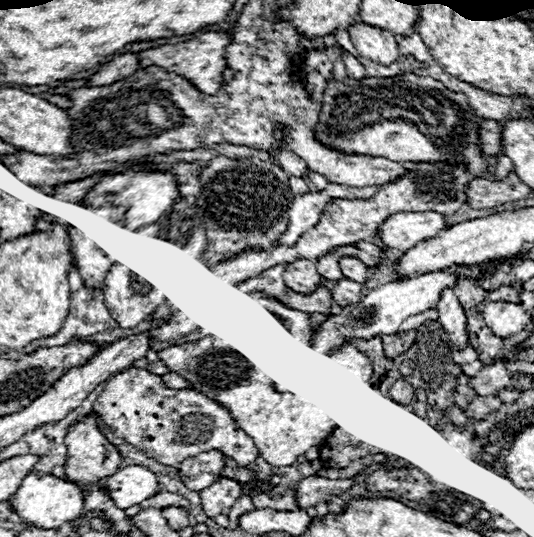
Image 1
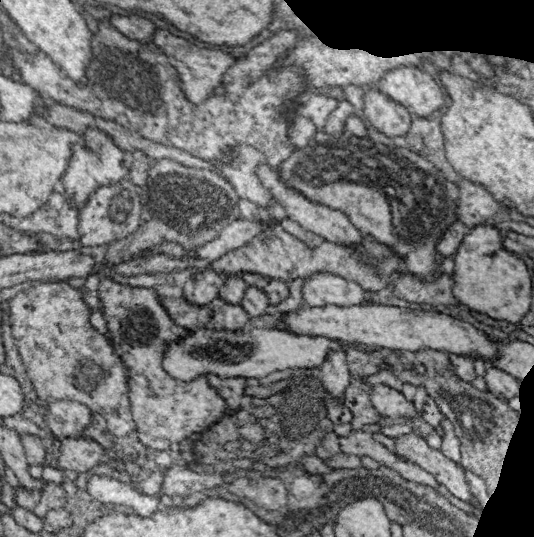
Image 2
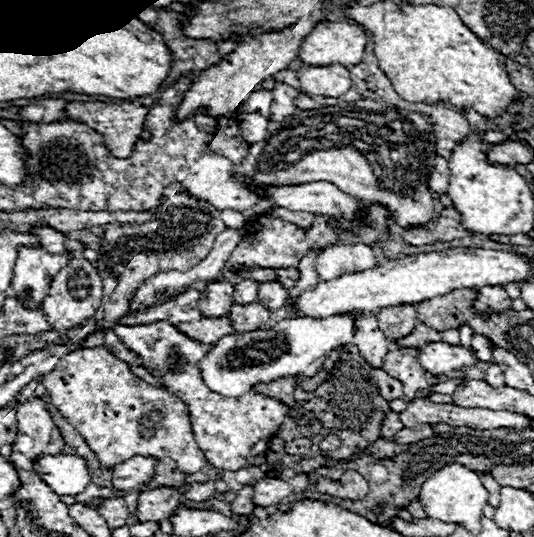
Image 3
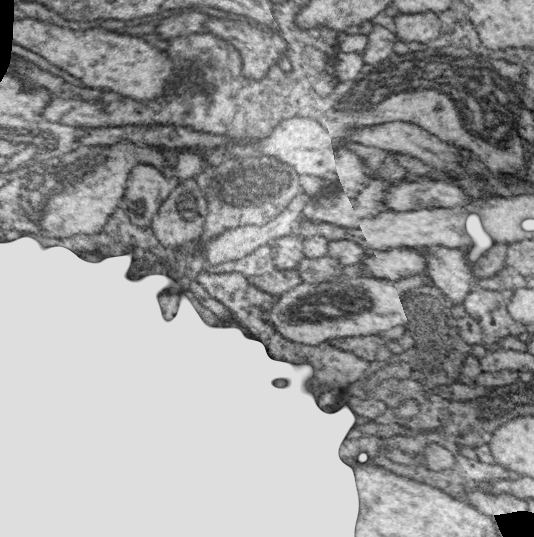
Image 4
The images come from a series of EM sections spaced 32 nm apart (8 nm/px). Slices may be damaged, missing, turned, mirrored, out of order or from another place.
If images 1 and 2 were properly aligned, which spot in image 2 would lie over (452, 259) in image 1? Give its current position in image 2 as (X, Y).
(354, 333)

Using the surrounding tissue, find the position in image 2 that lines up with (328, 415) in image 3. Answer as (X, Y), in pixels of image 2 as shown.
(271, 424)

